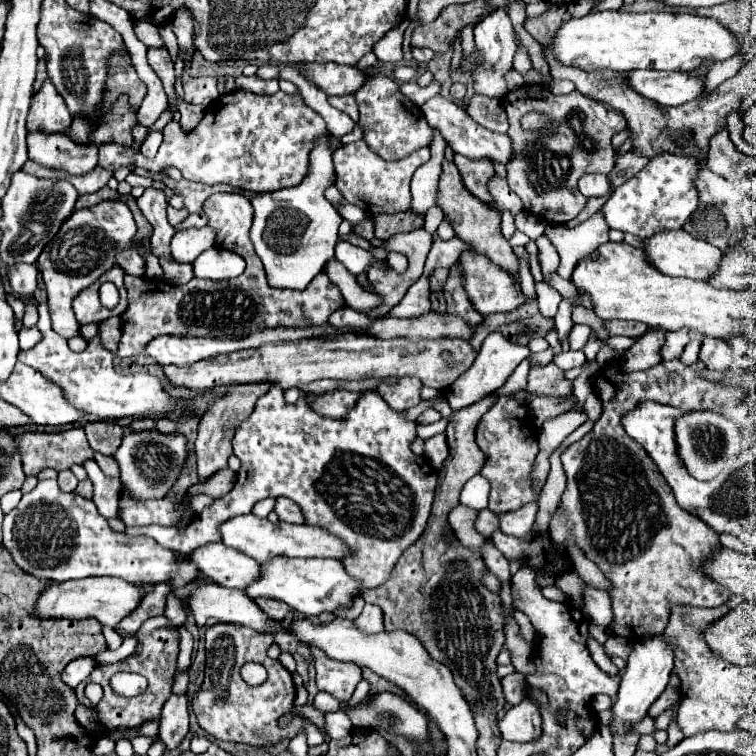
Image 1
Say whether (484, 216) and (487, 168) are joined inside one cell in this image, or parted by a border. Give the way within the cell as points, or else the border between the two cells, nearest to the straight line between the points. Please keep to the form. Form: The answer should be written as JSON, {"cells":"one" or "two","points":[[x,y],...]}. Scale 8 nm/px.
{"cells":"two","points":[[453,161],[461,175],[463,186],[476,199],[479,199],[479,202],[485,203],[488,207],[496,208]]}

